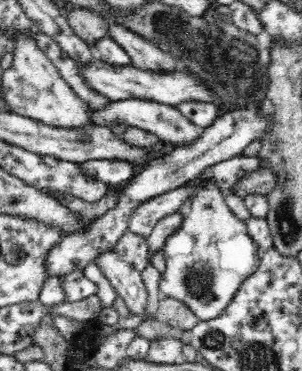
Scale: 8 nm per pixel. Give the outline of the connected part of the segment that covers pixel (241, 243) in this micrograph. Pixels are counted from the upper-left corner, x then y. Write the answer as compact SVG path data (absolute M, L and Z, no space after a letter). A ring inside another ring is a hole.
M214 183L198 187L195 195L183 204L179 213L183 218L180 228L168 236L162 246L166 264L159 279L158 292L160 298L179 300L199 321L210 321L222 314L236 296L240 285L258 270L262 251L248 234L246 223L230 210L224 192L214 187Z

